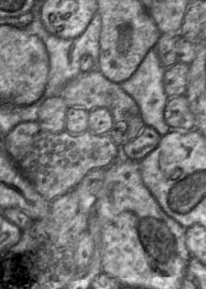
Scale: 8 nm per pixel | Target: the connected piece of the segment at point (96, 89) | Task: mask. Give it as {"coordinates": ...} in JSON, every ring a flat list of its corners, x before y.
{"coordinates":[[99,70,81,72,62,87,60,92,58,92,58,96,60,96,69,107,81,107,87,111,98,107,108,109,113,120,113,126,109,135,118,147,121,147,128,140,127,128,129,120,133,116,140,115,136,101,121,88,120,84,110,81]]}

